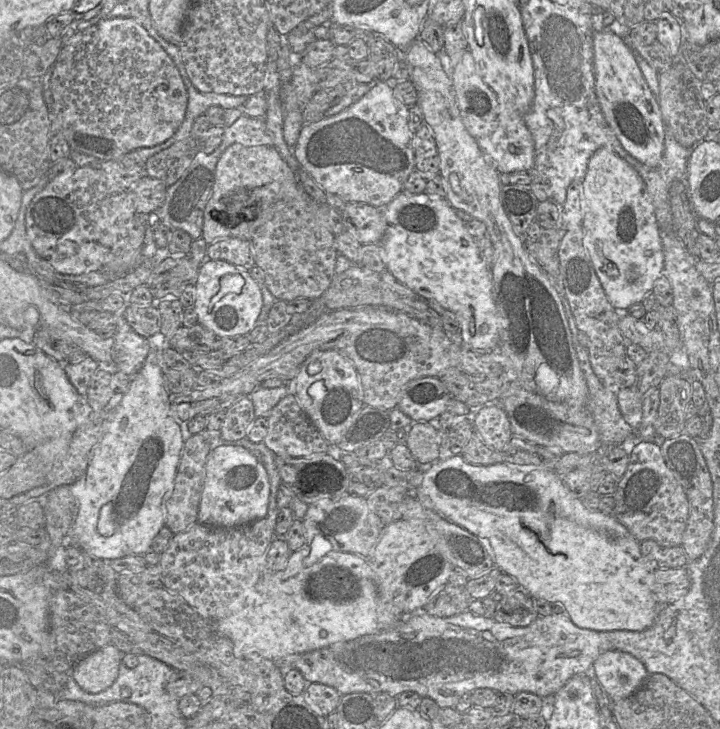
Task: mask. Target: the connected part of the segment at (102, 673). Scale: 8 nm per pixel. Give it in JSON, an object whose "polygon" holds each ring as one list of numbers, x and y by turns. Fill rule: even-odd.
{"polygon":[[110,644,82,657,71,669,71,677,85,691,99,693,116,680,123,653]]}

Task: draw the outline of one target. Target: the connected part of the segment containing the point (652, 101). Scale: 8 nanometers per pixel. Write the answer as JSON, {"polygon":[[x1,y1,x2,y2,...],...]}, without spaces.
{"polygon":[[609,30,593,36,596,94,605,120,622,147,641,163,656,168,665,147,665,125,657,98,650,90,627,41]]}

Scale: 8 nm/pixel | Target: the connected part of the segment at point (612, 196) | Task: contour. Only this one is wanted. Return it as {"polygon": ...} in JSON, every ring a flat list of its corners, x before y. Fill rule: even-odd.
{"polygon":[[600,148,592,155,583,178,583,200,583,243,609,301,616,310,626,310,635,303,641,303,664,270,664,246,660,228,654,204,643,180,624,159,607,148]]}

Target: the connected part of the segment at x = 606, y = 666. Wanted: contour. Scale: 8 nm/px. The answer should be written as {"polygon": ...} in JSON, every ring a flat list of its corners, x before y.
{"polygon":[[618,650,601,654,594,661,591,670,612,700,634,694,649,675,641,661]]}

